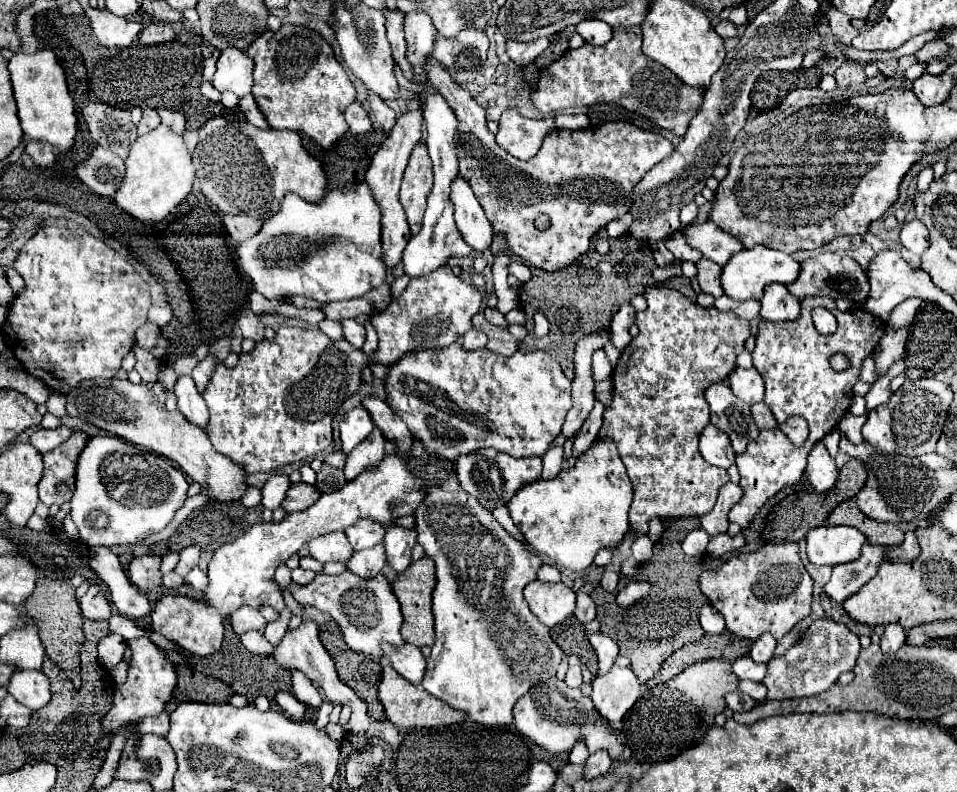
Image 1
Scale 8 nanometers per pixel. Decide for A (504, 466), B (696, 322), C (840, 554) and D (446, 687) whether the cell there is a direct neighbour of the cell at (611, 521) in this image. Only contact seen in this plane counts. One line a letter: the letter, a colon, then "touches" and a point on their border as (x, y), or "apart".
A: touches (520, 488)
B: touches (627, 475)
C: apart
D: touches (534, 552)

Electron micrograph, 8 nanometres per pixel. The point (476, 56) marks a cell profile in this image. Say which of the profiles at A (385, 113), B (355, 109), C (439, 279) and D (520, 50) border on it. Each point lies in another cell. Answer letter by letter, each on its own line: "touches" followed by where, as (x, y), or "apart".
A: apart
B: apart
C: apart
D: apart

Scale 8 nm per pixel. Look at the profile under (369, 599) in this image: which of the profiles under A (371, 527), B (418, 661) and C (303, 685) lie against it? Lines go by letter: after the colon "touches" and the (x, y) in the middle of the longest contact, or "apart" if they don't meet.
A: apart
B: touches (392, 644)
C: apart

